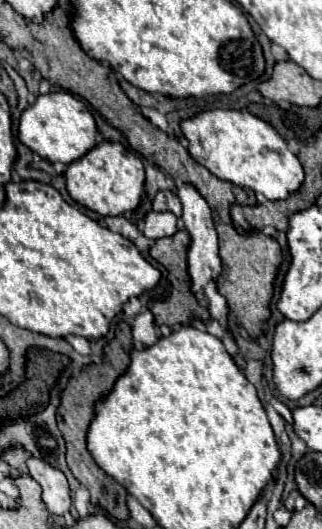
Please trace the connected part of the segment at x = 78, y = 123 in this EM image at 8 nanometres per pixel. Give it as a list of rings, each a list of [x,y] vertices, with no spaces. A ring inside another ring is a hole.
[[[64,91],[38,95],[36,103],[22,113],[18,125],[18,137],[26,147],[30,147],[34,153],[38,153],[50,163],[64,165],[70,165],[84,157],[96,145],[96,133],[96,121],[88,107],[80,99]]]

